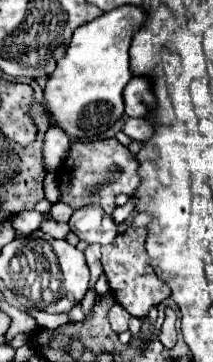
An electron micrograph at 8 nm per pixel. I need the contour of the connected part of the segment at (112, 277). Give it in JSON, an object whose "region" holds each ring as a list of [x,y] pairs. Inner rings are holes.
{"region":[[[128,228],[124,234],[118,234],[114,242],[102,246],[102,268],[110,284],[110,292],[118,304],[122,304],[132,316],[144,318],[154,306],[170,296],[170,288],[154,274],[146,254],[146,234],[148,228]]]}

